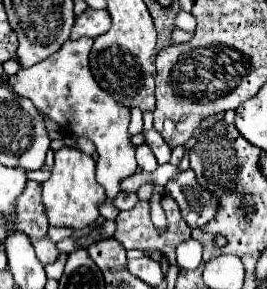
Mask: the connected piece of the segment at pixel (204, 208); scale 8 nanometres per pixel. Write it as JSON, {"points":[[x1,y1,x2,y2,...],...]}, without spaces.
{"points":[[191,169,171,177,165,193,177,201,189,227,201,227,217,213,217,199,195,181]]}

